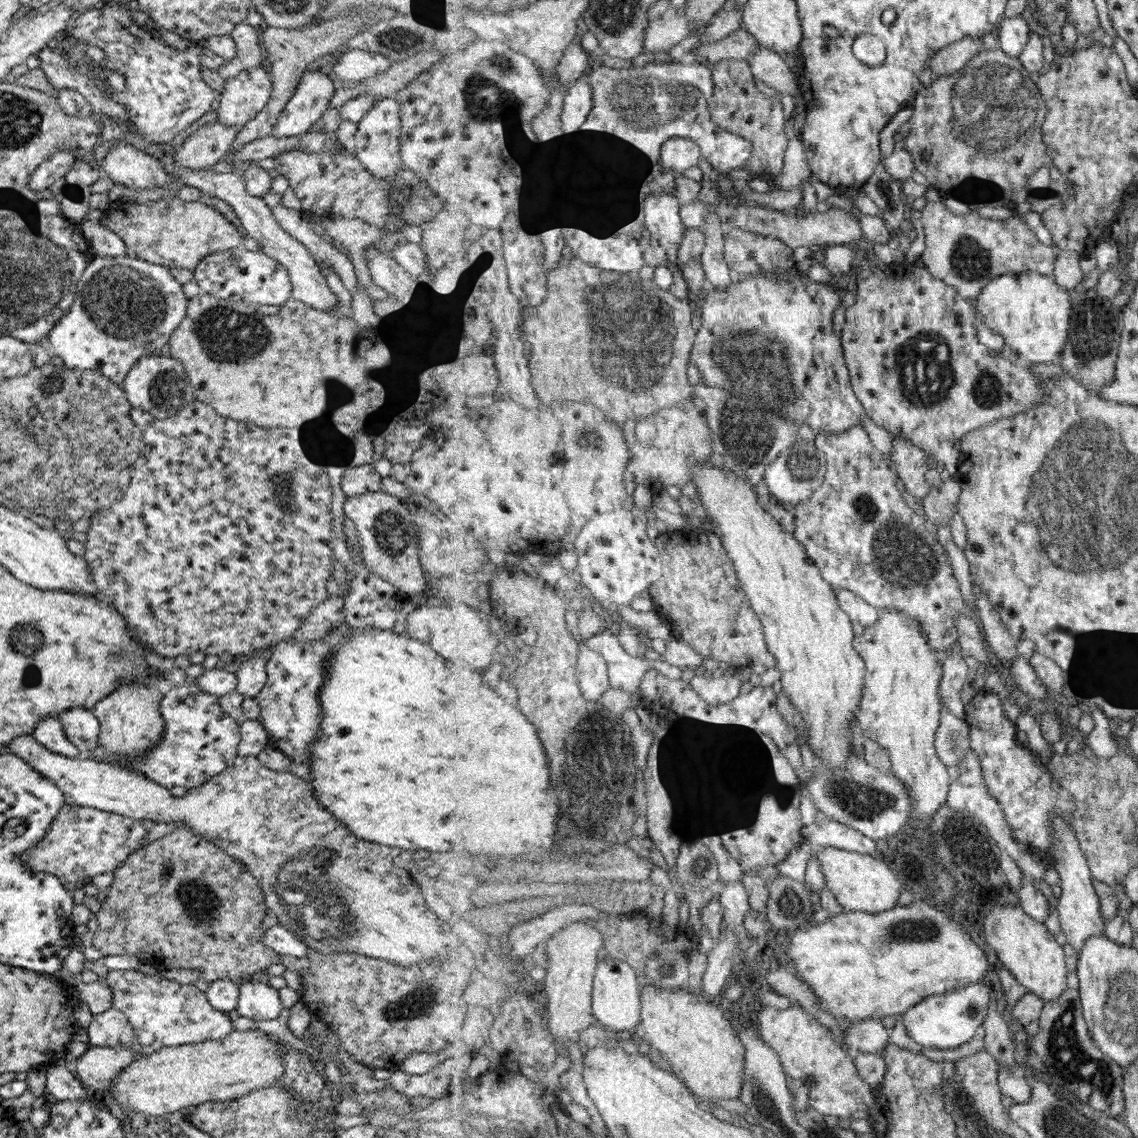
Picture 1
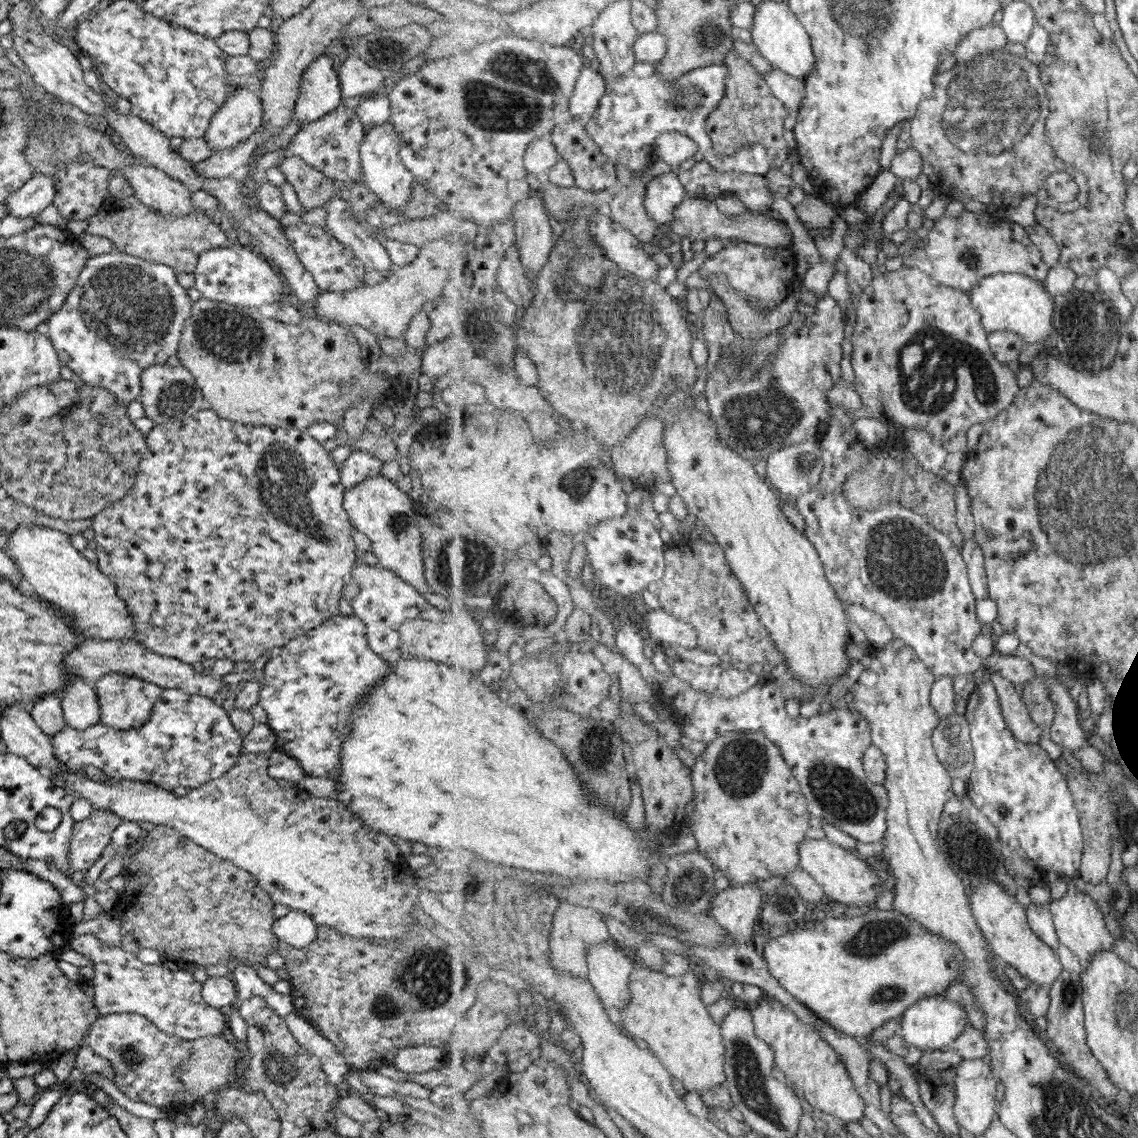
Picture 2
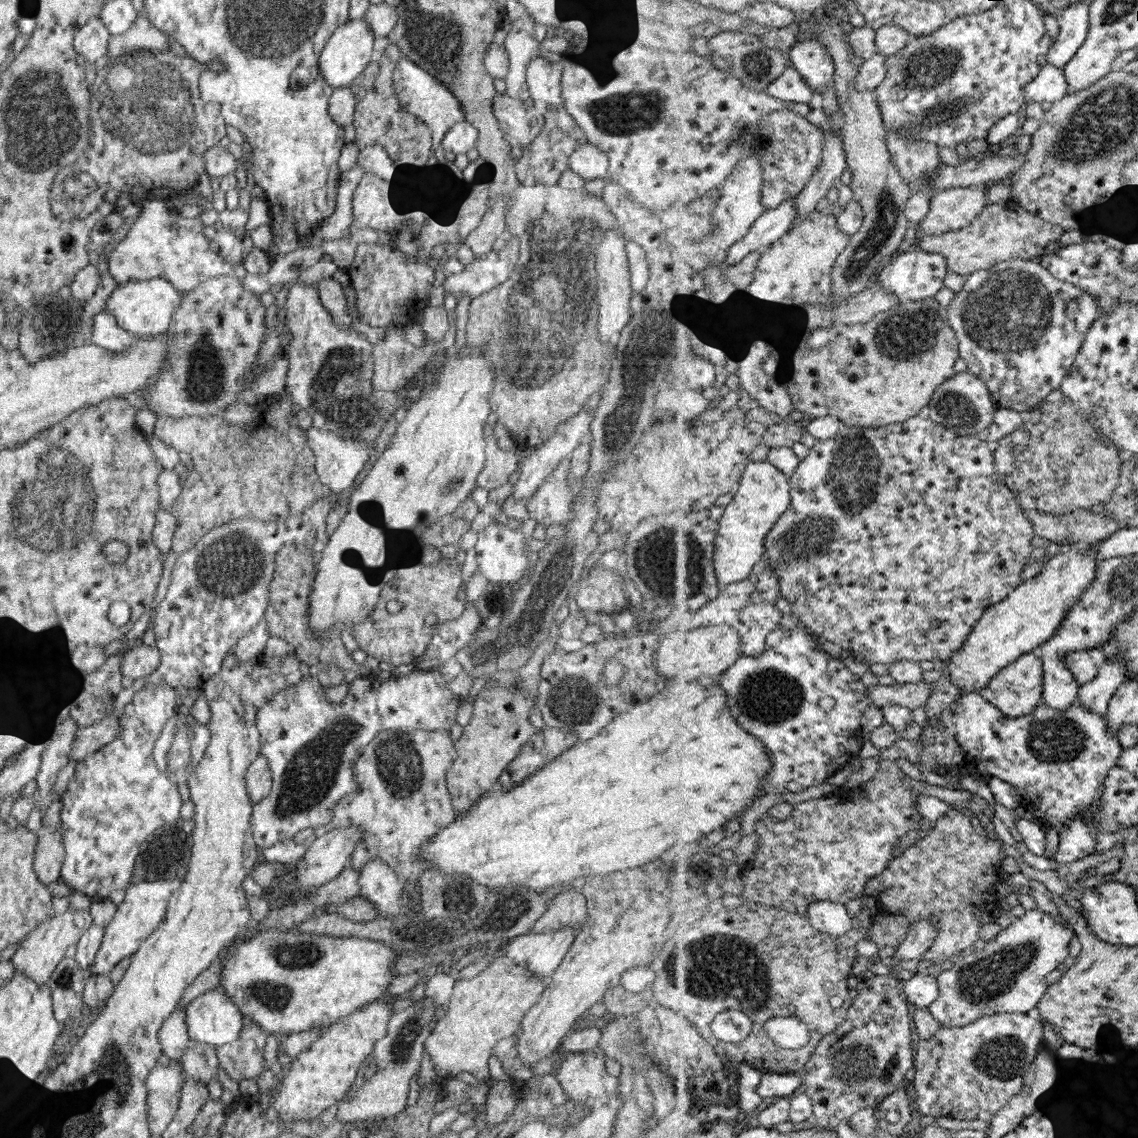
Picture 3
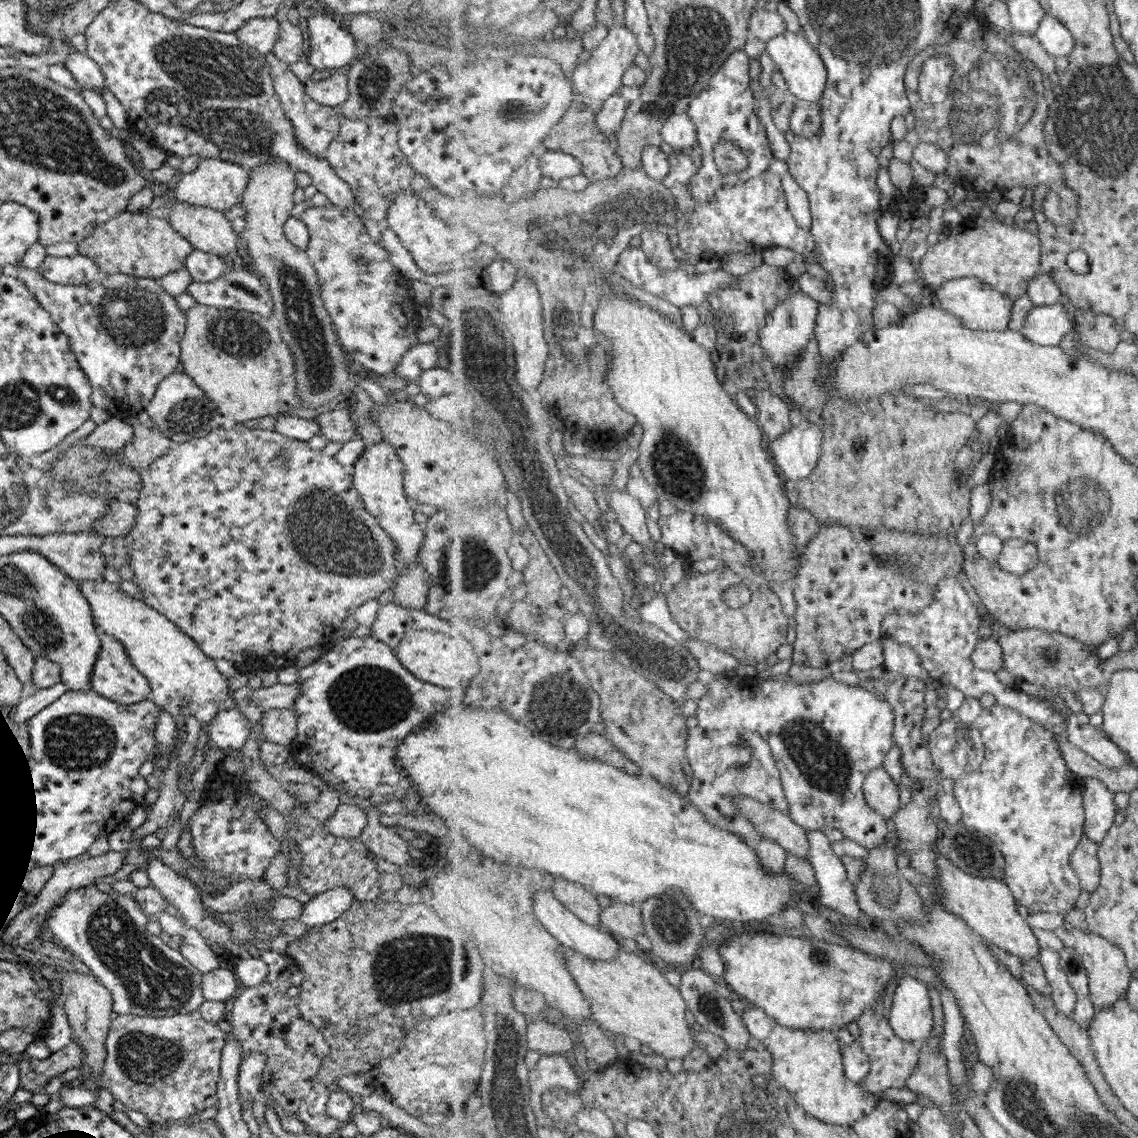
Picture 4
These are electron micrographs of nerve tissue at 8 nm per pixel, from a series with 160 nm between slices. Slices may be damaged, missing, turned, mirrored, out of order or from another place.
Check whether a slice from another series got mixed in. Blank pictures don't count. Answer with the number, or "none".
none

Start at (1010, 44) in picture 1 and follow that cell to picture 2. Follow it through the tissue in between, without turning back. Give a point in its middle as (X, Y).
(1018, 19)

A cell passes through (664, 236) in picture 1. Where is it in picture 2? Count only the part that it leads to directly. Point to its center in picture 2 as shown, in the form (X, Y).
(664, 194)

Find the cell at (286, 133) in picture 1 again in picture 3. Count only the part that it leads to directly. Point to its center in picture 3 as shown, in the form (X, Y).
(811, 59)

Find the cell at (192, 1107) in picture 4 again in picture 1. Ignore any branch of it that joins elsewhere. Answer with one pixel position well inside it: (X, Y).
(111, 1029)

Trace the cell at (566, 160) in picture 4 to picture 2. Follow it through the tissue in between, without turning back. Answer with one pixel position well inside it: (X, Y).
(542, 157)

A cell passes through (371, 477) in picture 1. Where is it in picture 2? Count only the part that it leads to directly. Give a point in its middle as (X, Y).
(357, 466)

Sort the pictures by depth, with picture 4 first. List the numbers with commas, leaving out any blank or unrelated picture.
4, 3, 2, 1

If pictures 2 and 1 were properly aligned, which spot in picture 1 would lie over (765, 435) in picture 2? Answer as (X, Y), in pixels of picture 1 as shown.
(765, 435)

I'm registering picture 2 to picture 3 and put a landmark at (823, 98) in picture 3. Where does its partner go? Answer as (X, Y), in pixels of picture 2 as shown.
(314, 98)

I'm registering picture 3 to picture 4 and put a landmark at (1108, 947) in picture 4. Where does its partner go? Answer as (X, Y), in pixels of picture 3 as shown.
(29, 947)

